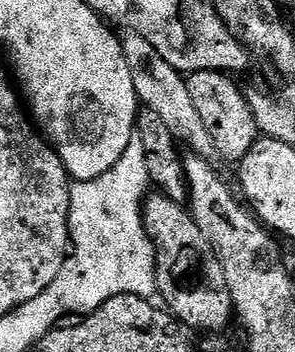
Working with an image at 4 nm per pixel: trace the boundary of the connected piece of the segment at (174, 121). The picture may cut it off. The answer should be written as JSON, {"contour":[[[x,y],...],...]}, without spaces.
{"contour":[[[133,31],[124,32],[120,40],[123,57],[127,57],[127,69],[131,69],[131,82],[135,84],[140,106],[159,113],[167,129],[171,129],[173,138],[184,146],[186,143],[196,154],[202,157],[216,156],[217,150],[211,141],[211,133],[207,133],[207,125],[203,125],[203,120],[199,118],[199,113],[191,102],[186,76],[167,65],[167,61],[163,61],[163,56],[145,38],[139,37]]]}

